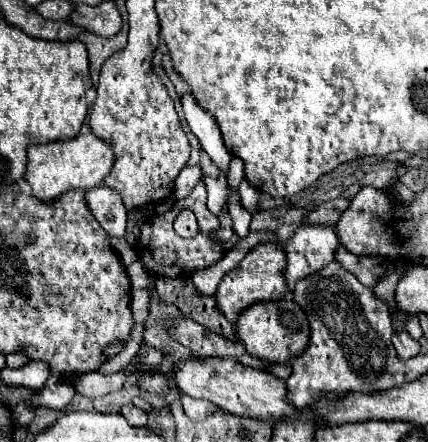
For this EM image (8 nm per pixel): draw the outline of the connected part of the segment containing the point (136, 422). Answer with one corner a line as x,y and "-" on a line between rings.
133,404
121,406
121,414
125,416
125,420
127,420
131,426
145,426
145,424
147,424
147,414
145,414
141,408
133,406

